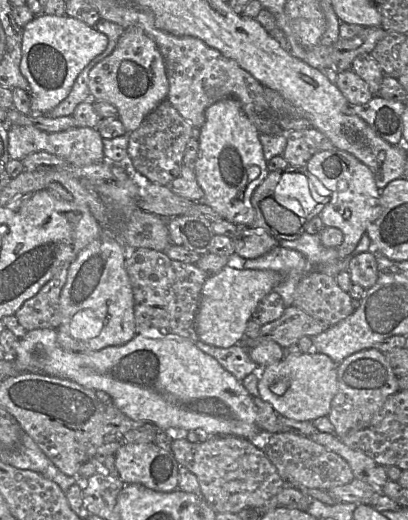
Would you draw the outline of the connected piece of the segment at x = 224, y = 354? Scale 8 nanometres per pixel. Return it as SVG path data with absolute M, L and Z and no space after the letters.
M197 340L195 345L204 353L215 358L223 368L232 373L240 382L248 374L260 370L260 367L250 358L247 348L242 344L229 348L219 348Z

